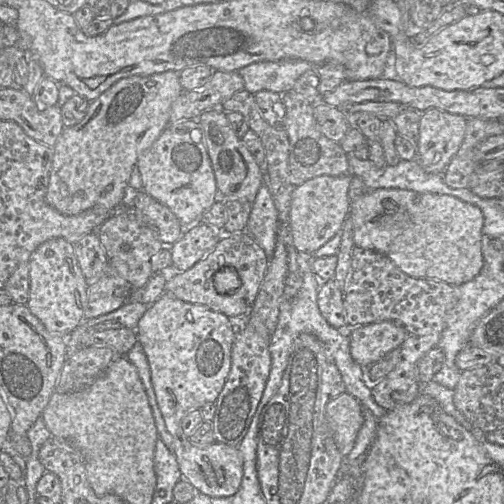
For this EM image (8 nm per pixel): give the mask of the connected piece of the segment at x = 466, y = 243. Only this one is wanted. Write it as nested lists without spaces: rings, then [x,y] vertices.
[[[376,189],[351,202],[350,216],[355,245],[385,255],[410,277],[457,286],[473,279],[483,266],[483,214],[479,208],[455,197]]]

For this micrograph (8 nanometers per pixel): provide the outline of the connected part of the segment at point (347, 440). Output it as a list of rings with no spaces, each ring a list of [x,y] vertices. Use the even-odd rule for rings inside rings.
[[[345,391],[327,403],[326,416],[336,445],[345,457],[353,449],[364,423],[363,406],[357,398]]]

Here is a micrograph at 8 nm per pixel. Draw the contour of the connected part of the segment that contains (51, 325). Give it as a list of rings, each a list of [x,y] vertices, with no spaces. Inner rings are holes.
[[[63,238],[50,239],[38,246],[28,262],[30,289],[27,307],[48,331],[67,336],[84,320],[89,288],[73,243]]]

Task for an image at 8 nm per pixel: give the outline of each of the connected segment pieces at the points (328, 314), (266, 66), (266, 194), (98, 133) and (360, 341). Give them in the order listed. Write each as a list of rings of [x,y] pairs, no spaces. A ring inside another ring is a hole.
[[[335,279],[323,282],[318,291],[317,304],[325,320],[342,332],[350,329],[345,319],[342,292]]]
[[[303,60],[258,61],[238,70],[243,78],[243,89],[255,94],[266,90],[277,93],[292,91],[296,81],[315,65]]]
[[[263,184],[259,189],[255,200],[251,203],[251,212],[248,218],[247,226],[245,231],[250,234],[255,241],[262,247],[266,257],[267,257],[267,265],[268,261],[273,255],[275,245],[276,245],[276,234],[277,234],[277,219],[278,219],[278,212],[274,205],[272,196],[270,194],[269,188],[267,185]]]
[[[166,71],[148,76],[130,76],[122,78],[106,89],[99,97],[89,103],[86,115],[78,123],[65,127],[54,144],[53,160],[46,199],[48,203],[65,215],[77,215],[93,207],[105,207],[107,209],[118,208],[122,204],[124,193],[128,187],[131,170],[136,165],[138,158],[155,142],[160,134],[170,124],[170,109],[173,102],[184,91],[180,84],[178,71]]]
[[[389,320],[353,327],[348,334],[350,354],[365,367],[400,346],[406,334],[402,325]]]

